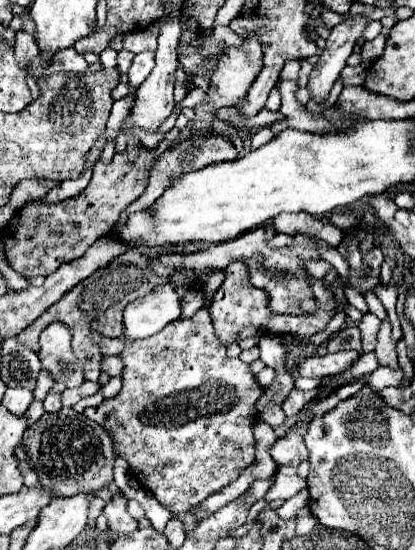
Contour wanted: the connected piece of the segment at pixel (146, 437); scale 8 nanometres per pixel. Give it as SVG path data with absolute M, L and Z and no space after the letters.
M200 308L192 318L178 318L158 334L132 342L120 336L126 348L118 354L124 371L123 387L117 396L104 400L96 408L86 408L84 414L98 422L114 440L114 452L130 464L132 476L150 490L160 504L170 512L190 512L210 494L234 482L240 472L254 462L252 424L256 420L256 402L262 388L250 372L250 366L240 358L228 358L226 346L214 336L212 320L206 308Z

